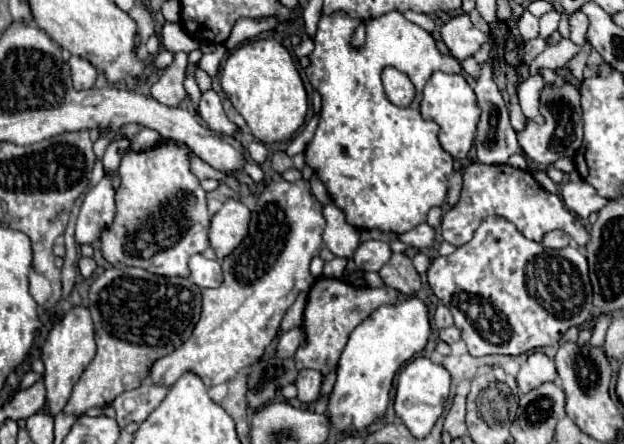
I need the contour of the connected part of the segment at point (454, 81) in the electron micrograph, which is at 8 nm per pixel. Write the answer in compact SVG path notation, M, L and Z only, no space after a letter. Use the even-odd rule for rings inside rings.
M434 72L430 76L430 80L424 86L424 96L422 96L422 118L432 118L438 126L440 126L440 144L442 148L458 158L464 160L472 148L474 142L474 134L476 134L476 124L480 120L480 112L478 112L478 102L474 96L474 90L470 88L470 84L464 80L462 74L444 74L444 72Z

